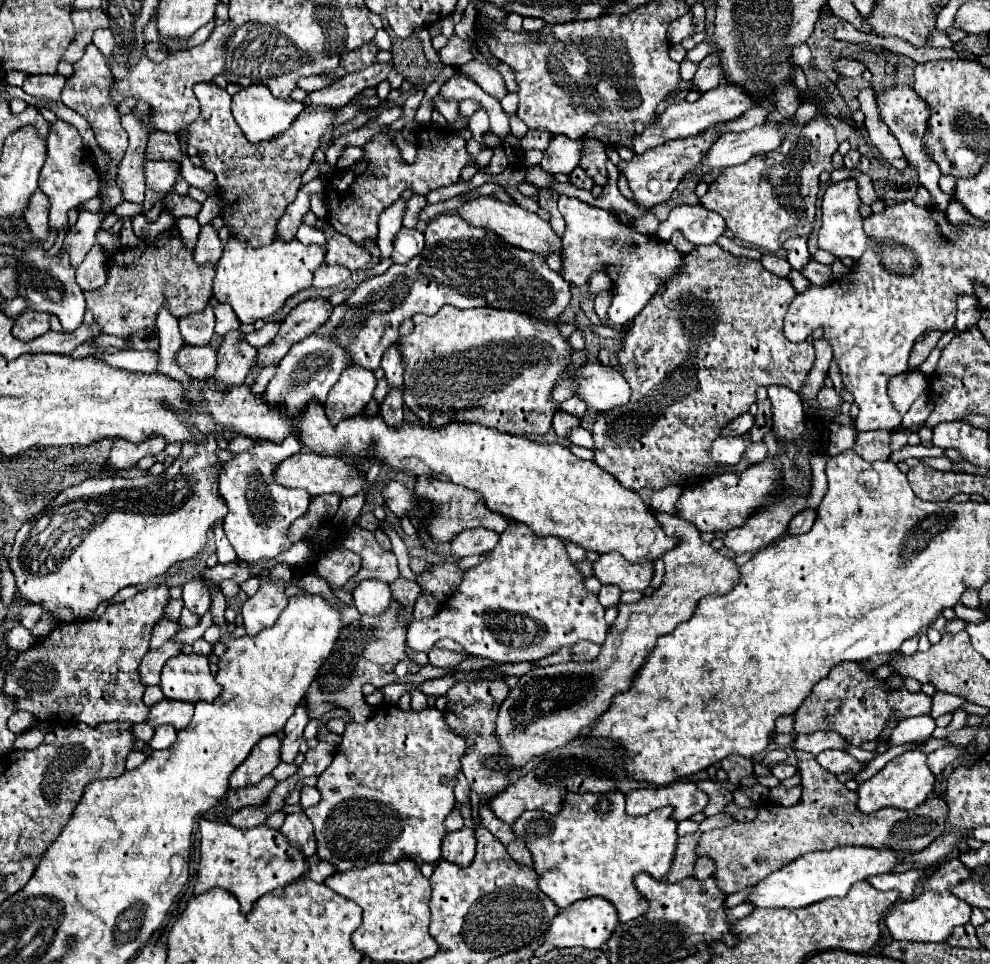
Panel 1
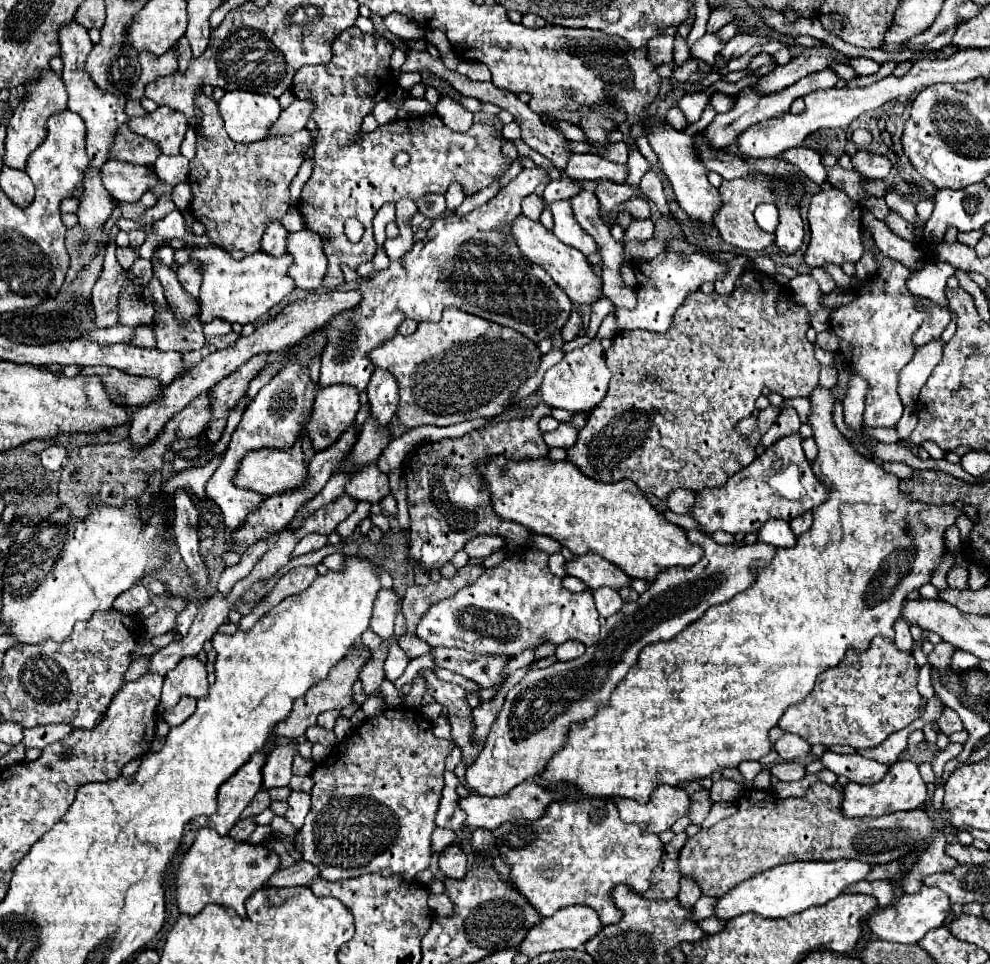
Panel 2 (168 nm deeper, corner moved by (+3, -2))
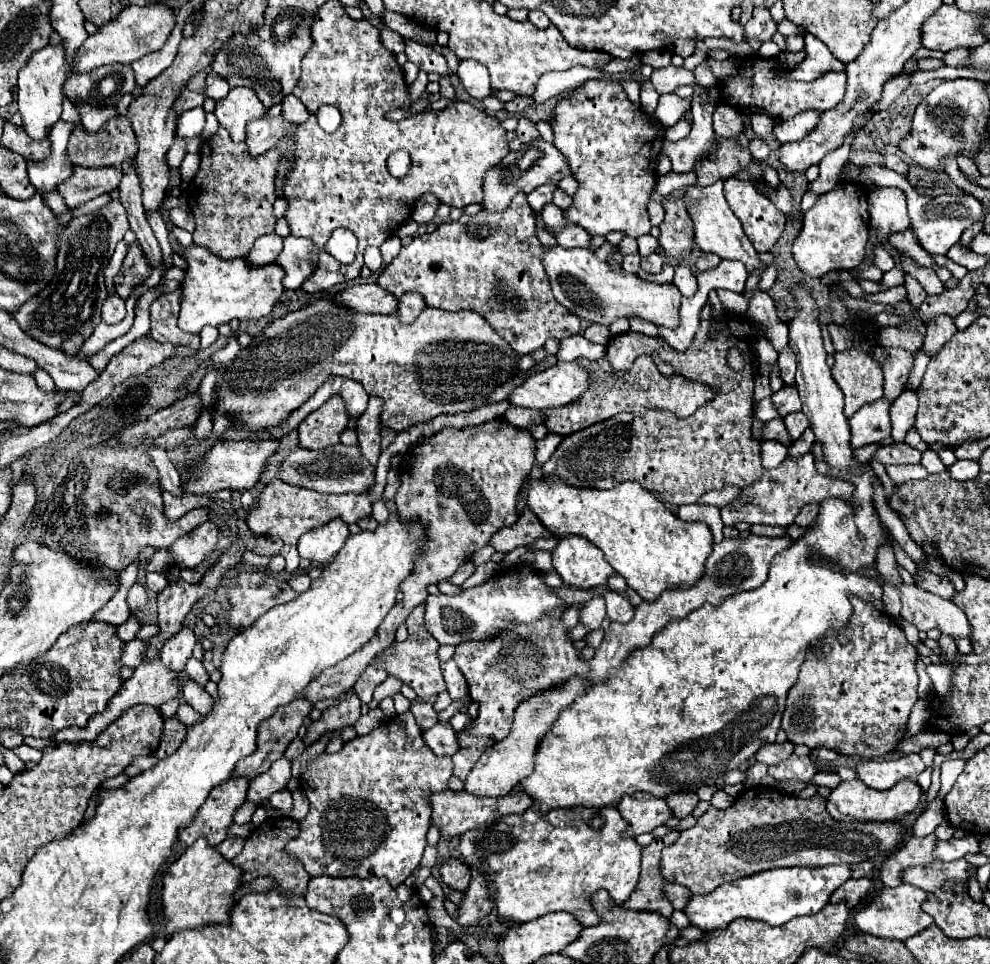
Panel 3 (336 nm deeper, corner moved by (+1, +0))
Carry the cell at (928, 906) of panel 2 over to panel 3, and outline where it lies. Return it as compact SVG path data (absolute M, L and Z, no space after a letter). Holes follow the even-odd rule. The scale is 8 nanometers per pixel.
M900 884L896 888L886 888L884 886L882 892L870 900L868 906L864 906L862 910L856 912L854 922L866 934L872 934L872 936L878 936L878 938L892 938L892 940L904 942L906 938L914 936L916 932L922 932L924 928L928 928L934 922L932 916L926 914L920 908L922 902L926 900L926 896L928 896L928 892L922 892L920 888L914 888L910 884Z

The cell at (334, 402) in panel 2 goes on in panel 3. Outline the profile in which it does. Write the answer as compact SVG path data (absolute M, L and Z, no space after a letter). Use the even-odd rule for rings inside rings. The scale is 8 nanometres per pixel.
M332 396L324 406L308 414L298 426L298 440L302 448L320 450L340 442L340 434L348 424L346 408L340 396Z

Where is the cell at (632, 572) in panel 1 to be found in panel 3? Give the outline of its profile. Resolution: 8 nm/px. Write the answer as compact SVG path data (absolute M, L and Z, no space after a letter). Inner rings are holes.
M578 536L558 540L558 546L552 550L552 564L566 586L584 590L606 584L614 572L606 564L602 550Z

